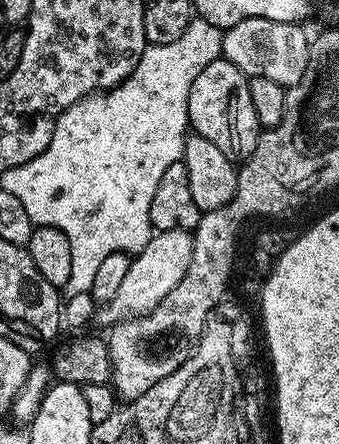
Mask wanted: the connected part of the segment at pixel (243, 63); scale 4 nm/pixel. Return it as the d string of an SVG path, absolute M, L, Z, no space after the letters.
M244 19L222 34L222 57L232 62L247 78L263 77L272 79L287 87L300 83L306 65L310 61L311 38L306 37L298 23L280 23L272 19Z

